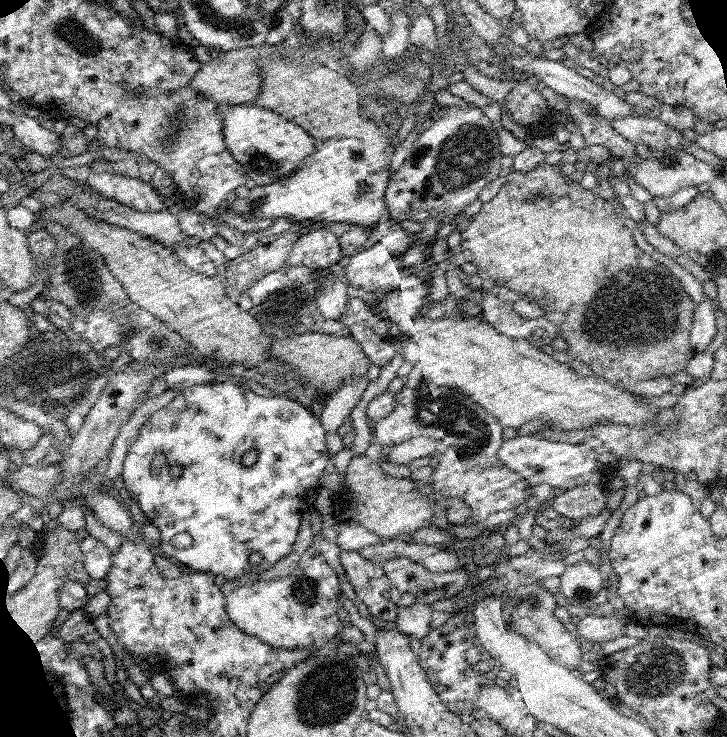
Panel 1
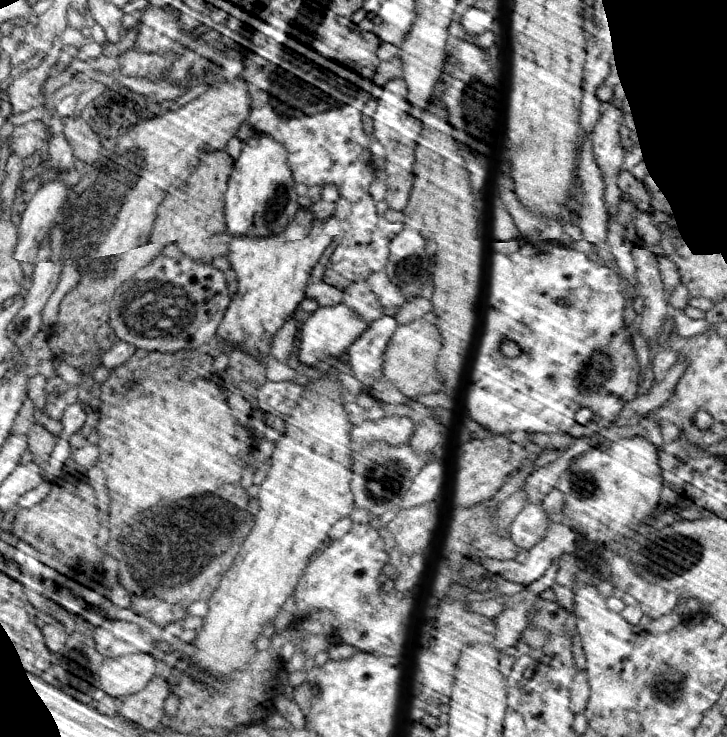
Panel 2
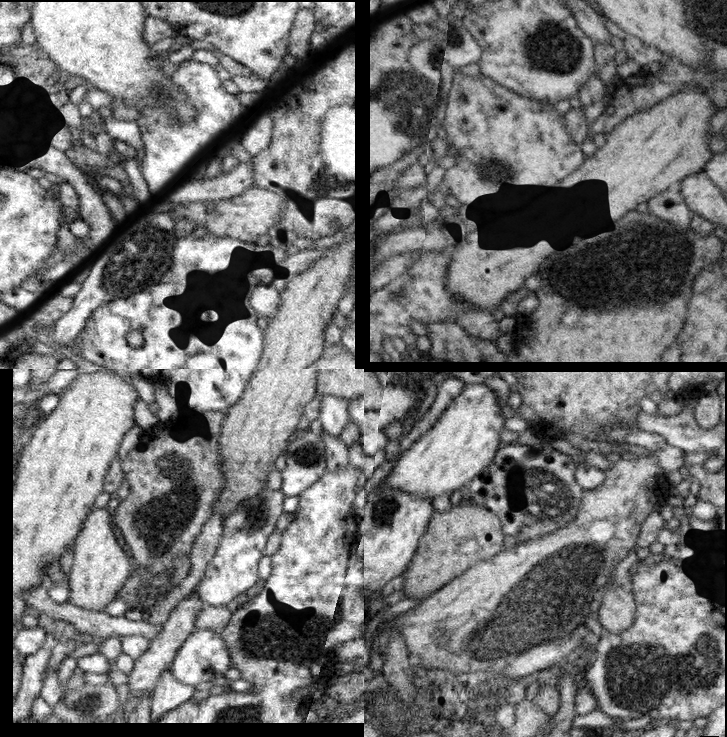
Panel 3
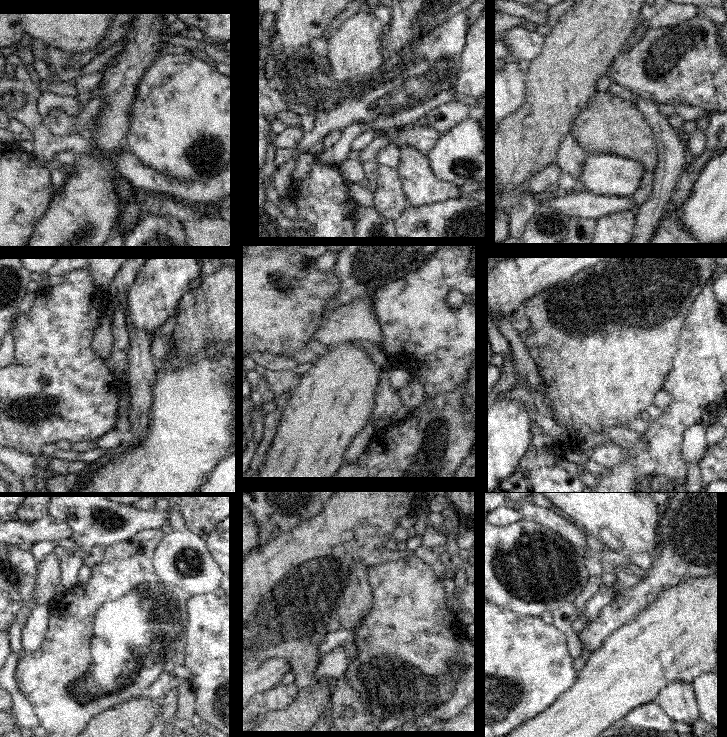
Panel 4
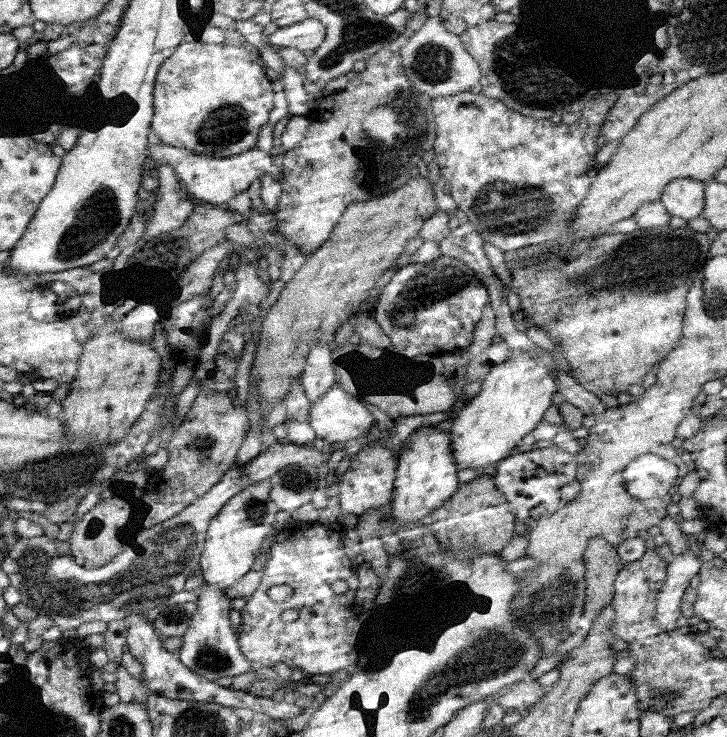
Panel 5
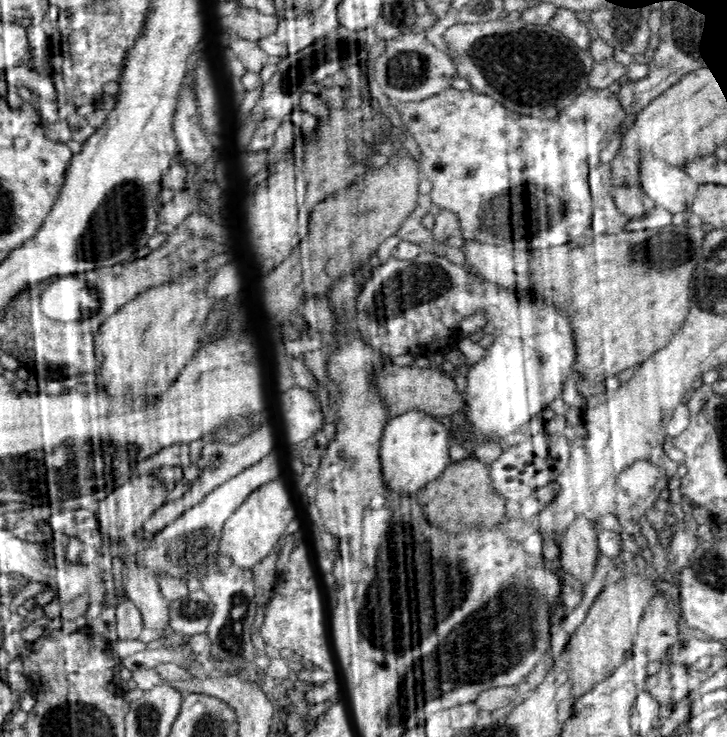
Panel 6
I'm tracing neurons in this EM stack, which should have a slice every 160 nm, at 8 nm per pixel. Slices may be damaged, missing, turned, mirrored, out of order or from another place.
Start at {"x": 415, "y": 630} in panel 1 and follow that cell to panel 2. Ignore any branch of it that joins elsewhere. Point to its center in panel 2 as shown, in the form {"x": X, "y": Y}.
{"x": 560, "y": 540}

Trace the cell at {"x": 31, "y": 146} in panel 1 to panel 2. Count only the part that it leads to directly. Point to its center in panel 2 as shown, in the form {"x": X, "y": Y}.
{"x": 389, "y": 25}

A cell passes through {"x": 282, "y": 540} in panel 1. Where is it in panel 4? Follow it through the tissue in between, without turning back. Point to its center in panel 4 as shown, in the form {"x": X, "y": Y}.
{"x": 420, "y": 331}

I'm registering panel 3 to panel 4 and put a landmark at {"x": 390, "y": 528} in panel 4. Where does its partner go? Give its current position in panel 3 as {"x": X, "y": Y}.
{"x": 641, "y": 520}

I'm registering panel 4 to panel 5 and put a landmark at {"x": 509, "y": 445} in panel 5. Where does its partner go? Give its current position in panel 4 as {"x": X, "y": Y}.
{"x": 512, "y": 457}

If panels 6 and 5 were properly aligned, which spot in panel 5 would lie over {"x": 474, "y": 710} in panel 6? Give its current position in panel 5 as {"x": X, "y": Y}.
{"x": 493, "y": 706}

